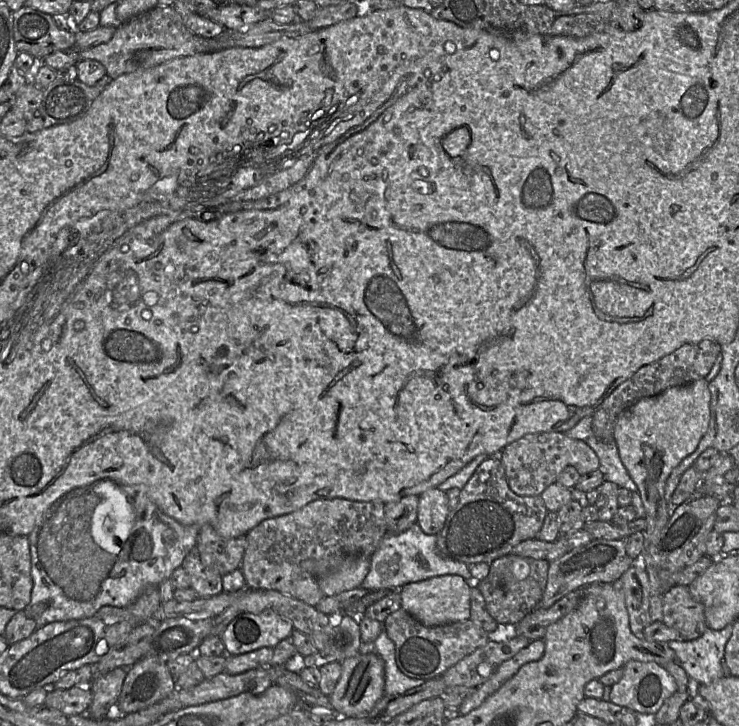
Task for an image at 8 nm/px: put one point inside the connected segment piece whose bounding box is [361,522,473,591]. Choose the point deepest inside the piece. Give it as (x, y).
(411, 556)

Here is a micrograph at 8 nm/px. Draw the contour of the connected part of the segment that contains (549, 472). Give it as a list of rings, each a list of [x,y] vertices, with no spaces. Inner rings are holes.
[[[544,432],[525,435],[507,445],[499,454],[510,489],[519,496],[538,496],[567,467],[573,466],[580,475],[597,470],[600,462],[596,453],[584,441],[567,437],[564,432]]]

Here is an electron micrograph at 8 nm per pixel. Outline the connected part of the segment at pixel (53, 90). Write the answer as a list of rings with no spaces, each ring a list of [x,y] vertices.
[[[106,74],[95,85],[88,86],[78,79],[55,79],[43,89],[43,100],[33,117],[27,121],[27,132],[67,124],[78,120],[111,82]]]

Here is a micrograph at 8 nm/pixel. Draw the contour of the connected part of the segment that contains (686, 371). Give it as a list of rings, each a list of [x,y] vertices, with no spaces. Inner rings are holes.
[[[713,340],[684,344],[670,354],[639,368],[632,376],[619,384],[592,415],[594,435],[603,442],[614,440],[613,432],[618,416],[638,400],[655,396],[664,390],[703,379],[711,370],[721,352],[720,344]]]

